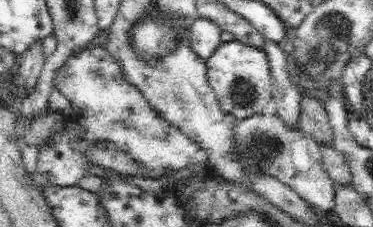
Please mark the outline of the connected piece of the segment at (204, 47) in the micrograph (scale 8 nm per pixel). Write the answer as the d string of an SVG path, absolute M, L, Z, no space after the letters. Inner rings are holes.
M196 17L188 31L190 48L195 51L199 59L206 61L223 43L221 35L222 33L217 23L208 18Z

